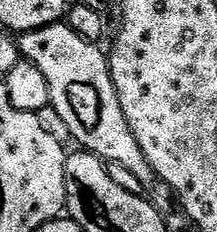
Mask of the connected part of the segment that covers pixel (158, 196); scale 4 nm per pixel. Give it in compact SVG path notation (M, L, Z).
M65 22L22 33L18 42L22 59L28 64L35 64L37 70L45 74L51 95L50 107L55 108L65 126L69 126L72 141L104 162L125 166L125 170L135 174L144 189L149 190L151 205L159 212L170 213L173 193L168 184L157 182L153 166L149 166L137 138L133 138L133 130L129 130L125 110L121 108L111 77L108 53L104 49L102 52L99 44L91 44L81 38L81 34L77 34Z

